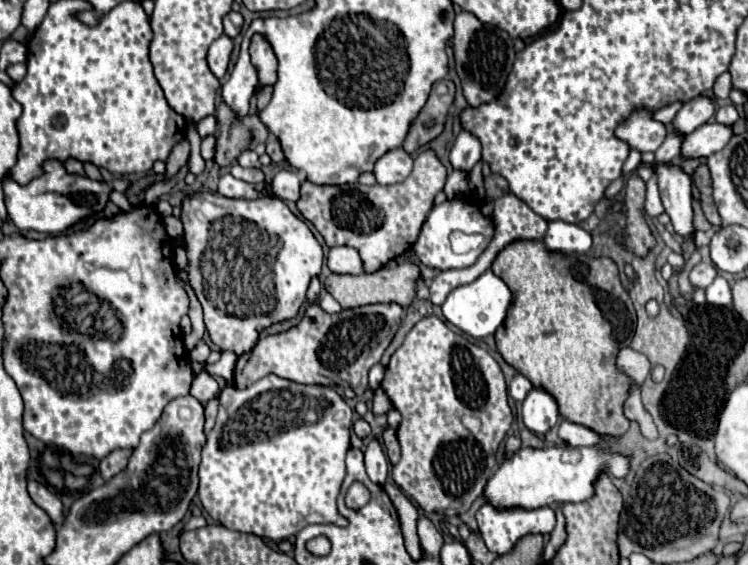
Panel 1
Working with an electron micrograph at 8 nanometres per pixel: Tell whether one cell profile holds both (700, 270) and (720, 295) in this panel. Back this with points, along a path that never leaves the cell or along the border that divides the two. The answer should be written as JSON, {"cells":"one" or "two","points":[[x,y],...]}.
{"cells":"two","points":[[705,289],[707,289],[713,283],[713,280],[715,280],[717,276]]}

